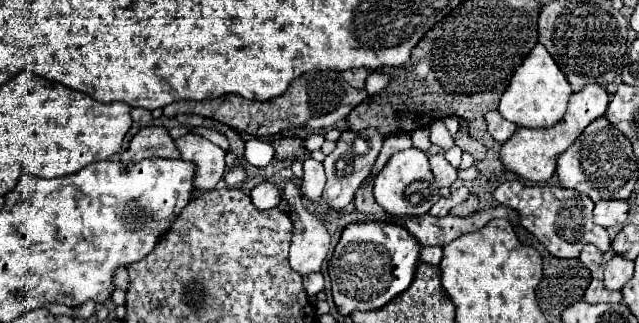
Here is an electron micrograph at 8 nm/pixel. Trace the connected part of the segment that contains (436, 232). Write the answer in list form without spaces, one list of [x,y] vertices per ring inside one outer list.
[[[497,206],[493,210],[479,210],[465,218],[451,216],[451,214],[445,218],[423,214],[415,218],[405,218],[403,226],[417,238],[421,246],[445,246],[451,240],[467,232],[475,232],[477,228],[483,228],[489,220],[501,218],[505,214],[507,214],[505,206]]]

